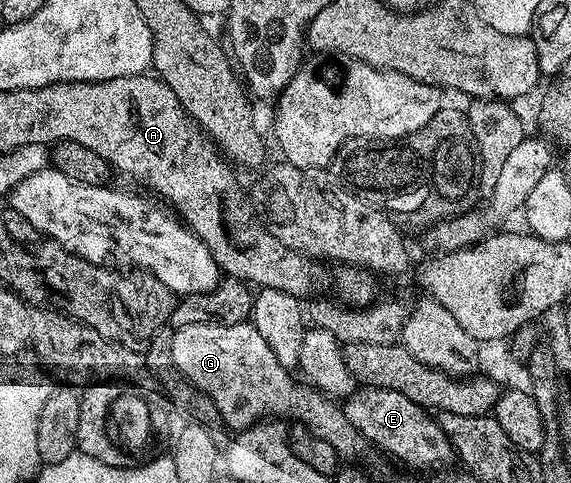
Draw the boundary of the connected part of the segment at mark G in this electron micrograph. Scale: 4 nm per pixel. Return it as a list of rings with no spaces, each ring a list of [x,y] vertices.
[[[252,323],[196,324],[176,329],[171,342],[171,358],[182,376],[186,376],[196,388],[206,392],[211,402],[215,402],[222,421],[226,425],[230,424],[233,430],[244,430],[266,418],[288,418],[290,421],[310,428],[325,442],[331,442],[331,446],[335,446],[338,457],[357,456],[367,448],[365,437],[355,430],[355,426],[351,426],[351,422],[347,422],[344,411],[338,405],[336,408],[333,405],[336,403],[330,397],[318,392],[312,386],[296,388],[293,385],[294,373],[282,366],[279,358],[275,358],[275,350],[267,346],[263,334],[259,334],[259,330],[255,330]]]

